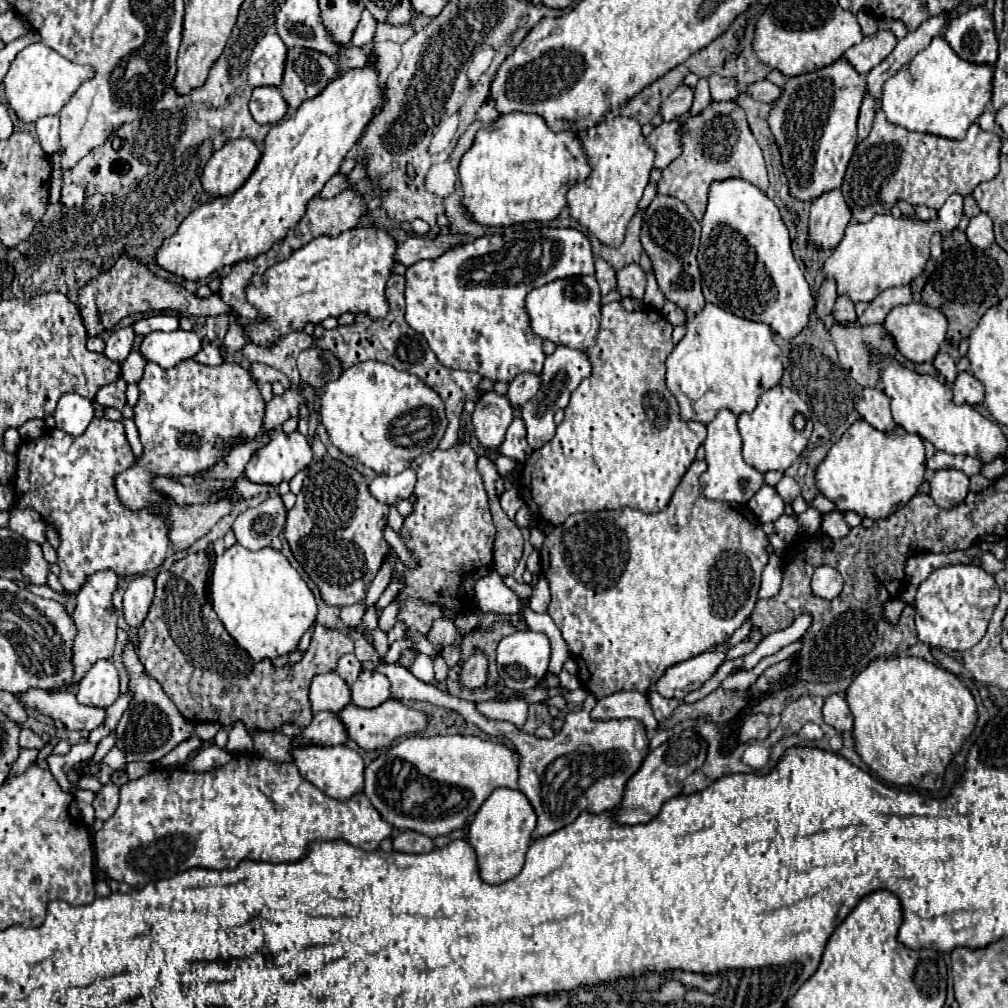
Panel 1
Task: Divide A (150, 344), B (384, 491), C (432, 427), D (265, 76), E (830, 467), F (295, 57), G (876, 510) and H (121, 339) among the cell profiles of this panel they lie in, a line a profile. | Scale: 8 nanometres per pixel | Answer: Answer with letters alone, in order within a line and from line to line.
A
B
C
D
E G
F
H

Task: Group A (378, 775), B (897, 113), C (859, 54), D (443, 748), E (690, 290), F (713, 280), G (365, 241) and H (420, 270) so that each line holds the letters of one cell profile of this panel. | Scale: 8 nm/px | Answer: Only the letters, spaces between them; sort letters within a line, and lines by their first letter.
A D
B
C
E
F
G
H

